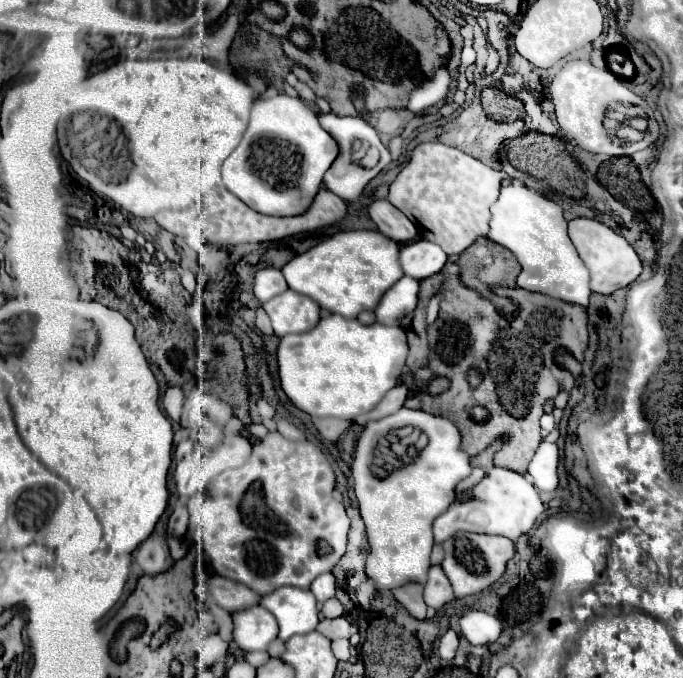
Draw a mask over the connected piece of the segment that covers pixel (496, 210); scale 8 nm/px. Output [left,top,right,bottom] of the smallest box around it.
[487,182,589,308]

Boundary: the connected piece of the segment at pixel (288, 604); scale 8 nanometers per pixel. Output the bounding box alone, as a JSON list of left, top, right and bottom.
[261,586,319,642]

